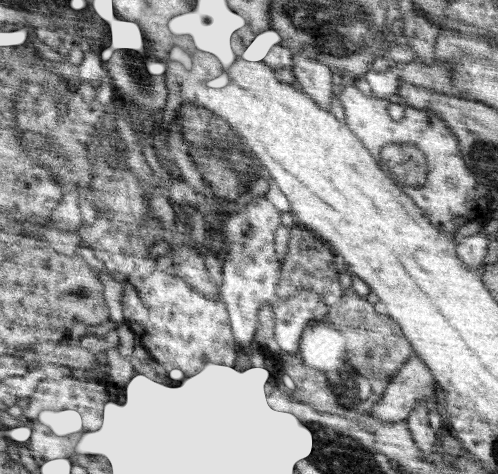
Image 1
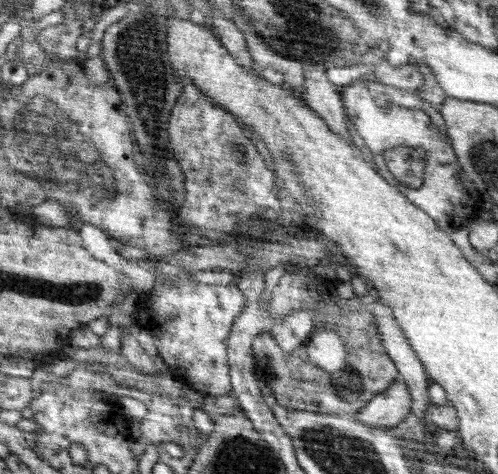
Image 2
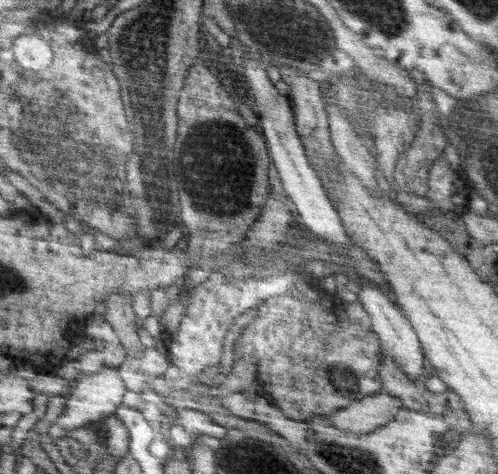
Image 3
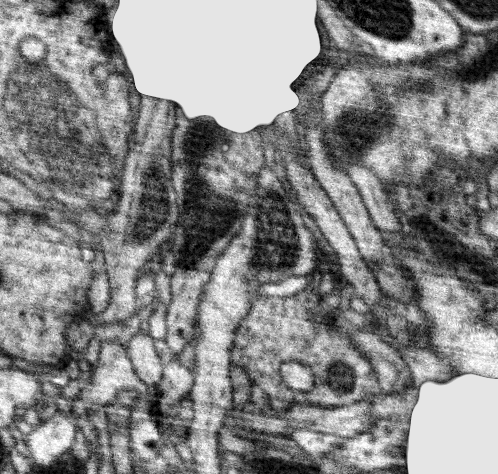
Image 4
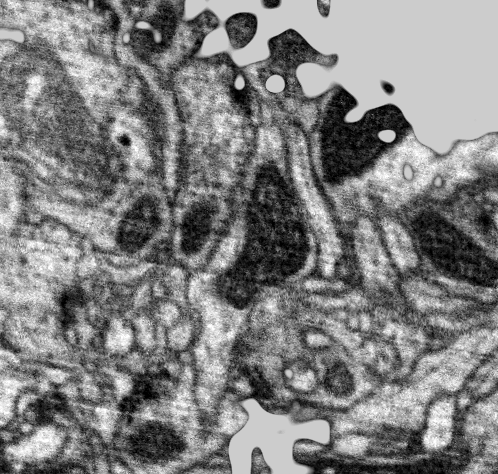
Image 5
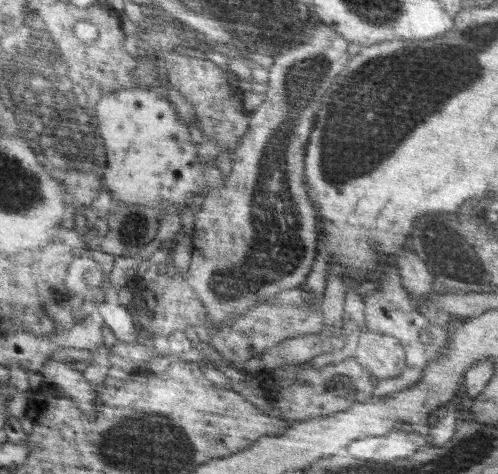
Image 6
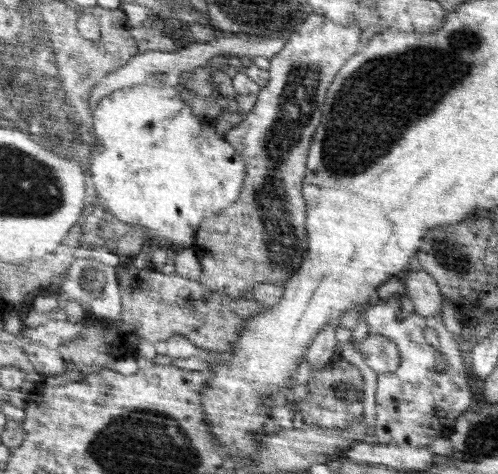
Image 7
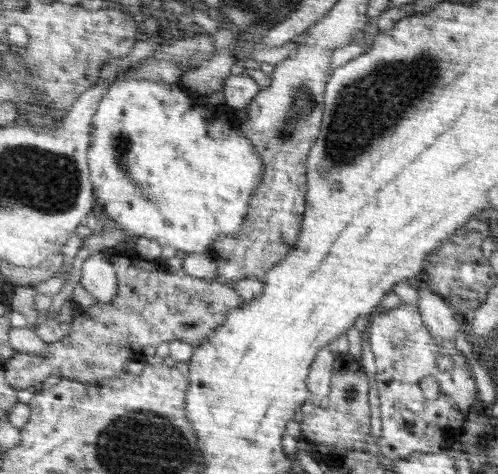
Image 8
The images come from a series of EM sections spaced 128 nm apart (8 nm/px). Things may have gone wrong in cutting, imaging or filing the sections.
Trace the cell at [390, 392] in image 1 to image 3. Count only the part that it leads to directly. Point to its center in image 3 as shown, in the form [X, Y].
[369, 414]

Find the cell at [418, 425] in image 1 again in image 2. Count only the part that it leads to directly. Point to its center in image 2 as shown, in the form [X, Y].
[411, 369]

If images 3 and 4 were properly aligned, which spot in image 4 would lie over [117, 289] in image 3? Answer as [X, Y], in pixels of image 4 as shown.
[117, 289]

